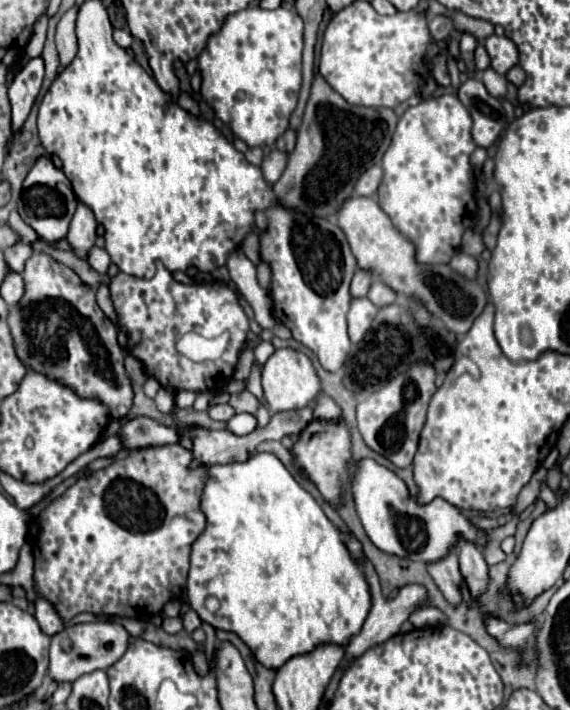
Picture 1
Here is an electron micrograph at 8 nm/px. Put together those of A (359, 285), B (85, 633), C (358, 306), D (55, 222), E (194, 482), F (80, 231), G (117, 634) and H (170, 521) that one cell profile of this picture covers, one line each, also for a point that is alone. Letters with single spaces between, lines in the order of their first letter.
A
B G
C
D
E H
F

